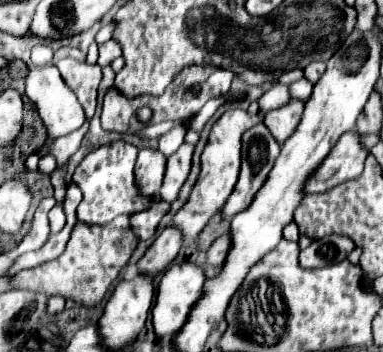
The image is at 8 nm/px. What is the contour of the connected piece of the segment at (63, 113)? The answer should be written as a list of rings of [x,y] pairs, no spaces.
[[[54,65],[36,67],[28,73],[28,77],[26,77],[26,95],[36,103],[38,113],[40,113],[50,137],[68,135],[68,133],[76,131],[86,119],[84,109],[80,109],[80,103],[76,101],[76,93],[72,93],[72,89],[68,89],[68,85],[64,85],[64,79],[60,77],[60,73]]]

